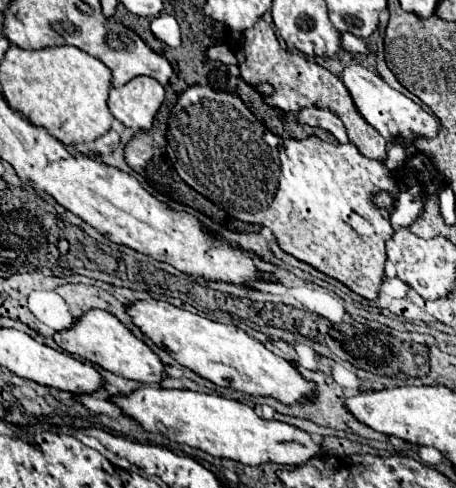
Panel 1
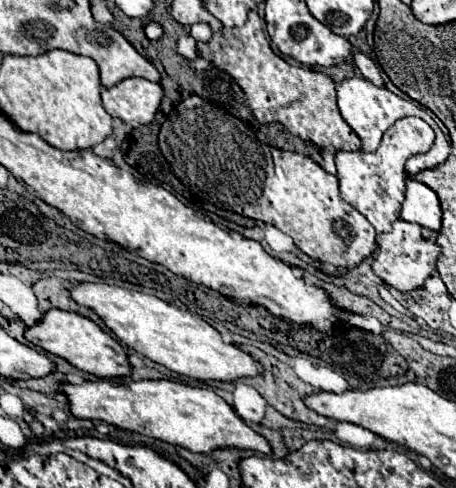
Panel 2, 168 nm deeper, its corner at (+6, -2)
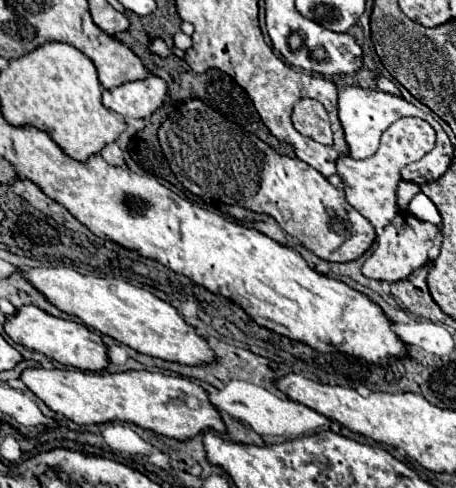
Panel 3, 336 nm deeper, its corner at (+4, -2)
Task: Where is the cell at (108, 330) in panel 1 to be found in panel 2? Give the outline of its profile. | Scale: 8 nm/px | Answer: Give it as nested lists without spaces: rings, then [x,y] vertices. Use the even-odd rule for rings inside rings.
[[[51,308],[43,314],[43,318],[37,324],[25,328],[23,336],[29,342],[33,342],[35,346],[43,348],[45,352],[59,356],[59,358],[67,360],[71,366],[75,366],[87,374],[93,374],[97,378],[115,378],[115,376],[131,374],[131,366],[129,366],[123,346],[109,332],[103,332],[93,320],[83,318],[79,314]]]

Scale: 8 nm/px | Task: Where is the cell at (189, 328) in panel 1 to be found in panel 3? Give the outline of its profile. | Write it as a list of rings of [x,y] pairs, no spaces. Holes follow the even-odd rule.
[[[27,268],[23,270],[23,276],[59,310],[79,316],[85,326],[111,336],[141,354],[185,366],[205,366],[219,360],[209,342],[199,336],[171,304],[125,280],[85,276],[73,268]]]

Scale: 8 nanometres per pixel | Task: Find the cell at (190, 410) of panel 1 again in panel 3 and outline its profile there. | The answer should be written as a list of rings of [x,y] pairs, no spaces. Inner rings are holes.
[[[25,370],[21,380],[37,394],[55,414],[75,424],[105,424],[105,422],[133,422],[139,428],[175,440],[191,440],[199,432],[213,428],[225,432],[219,410],[211,404],[209,394],[195,382],[181,376],[167,376],[149,370],[129,370],[121,374],[99,374],[79,370]]]

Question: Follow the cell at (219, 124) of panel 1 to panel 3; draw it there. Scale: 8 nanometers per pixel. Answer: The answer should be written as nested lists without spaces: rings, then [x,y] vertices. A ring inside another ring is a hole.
[[[201,100],[183,102],[159,128],[159,144],[163,148],[163,154],[175,172],[179,180],[187,178],[195,182],[203,194],[215,202],[223,204],[235,204],[249,208],[259,214],[273,216],[277,224],[289,232],[293,238],[297,238],[307,250],[311,250],[315,256],[327,260],[327,262],[351,262],[357,260],[361,254],[369,250],[369,246],[375,240],[375,228],[371,222],[361,216],[355,208],[351,208],[345,200],[345,194],[327,182],[325,176],[321,176],[315,168],[305,164],[299,158],[289,158],[277,154],[271,146],[261,142],[257,136],[245,132],[237,124],[225,122],[225,116],[221,116],[211,106],[203,104]]]

